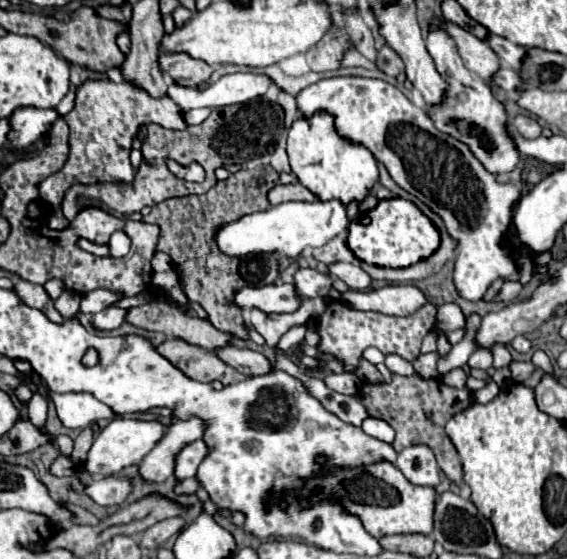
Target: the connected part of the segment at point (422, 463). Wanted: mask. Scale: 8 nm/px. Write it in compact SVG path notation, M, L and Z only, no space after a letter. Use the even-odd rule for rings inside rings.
M422 445L406 447L404 451L398 453L398 459L394 465L404 473L404 477L412 485L436 487L440 483L440 469L428 447L422 447Z

